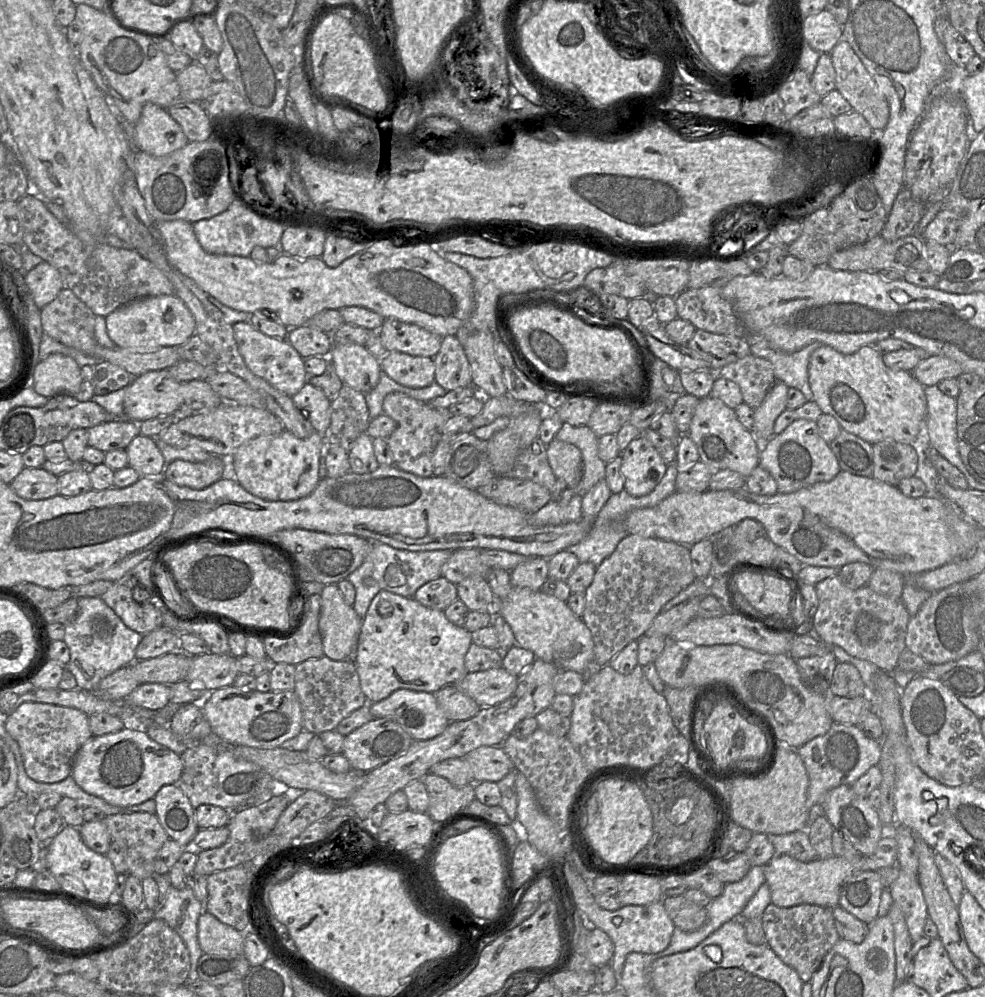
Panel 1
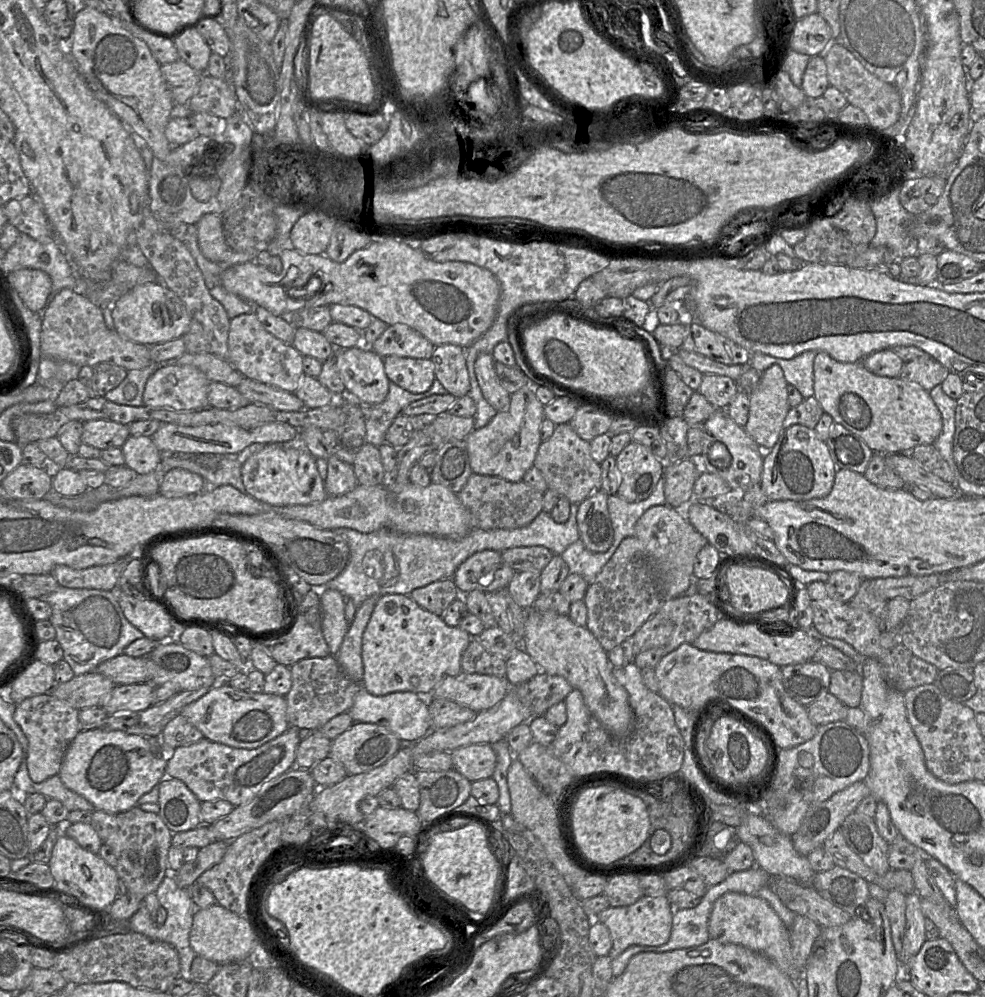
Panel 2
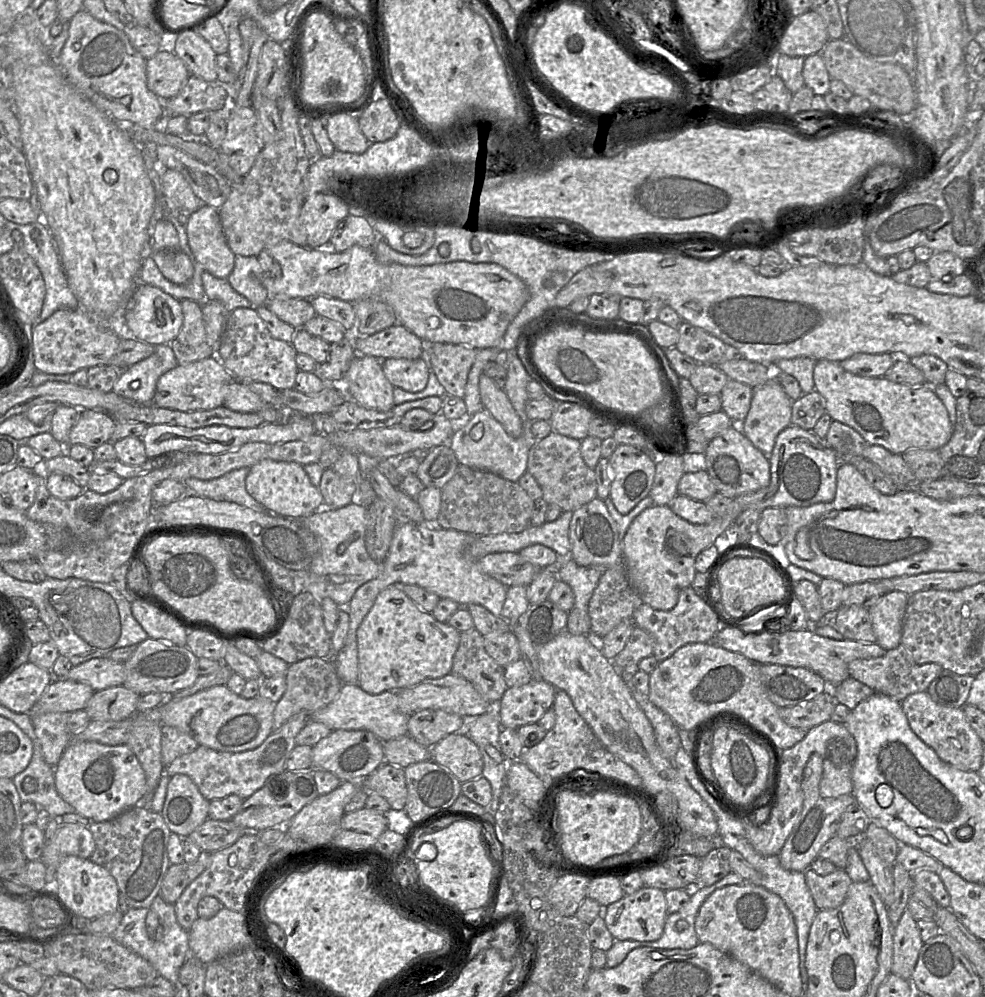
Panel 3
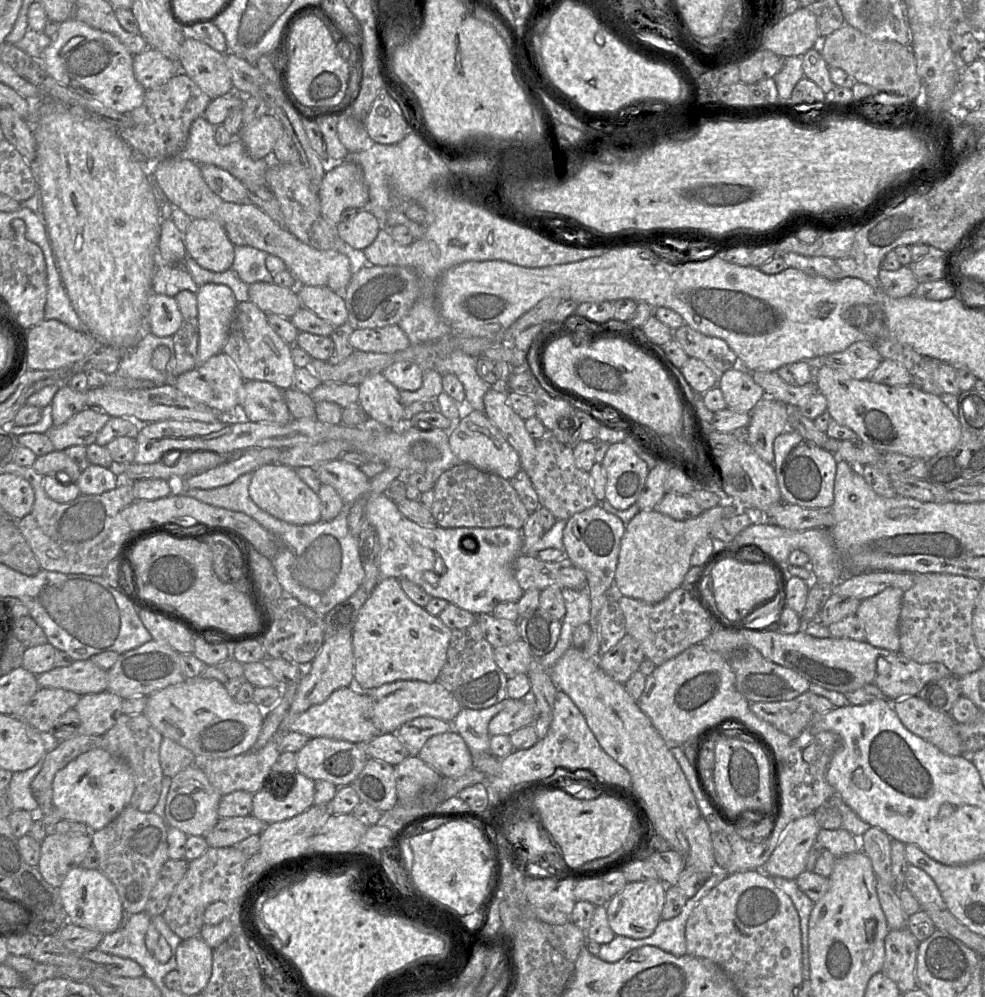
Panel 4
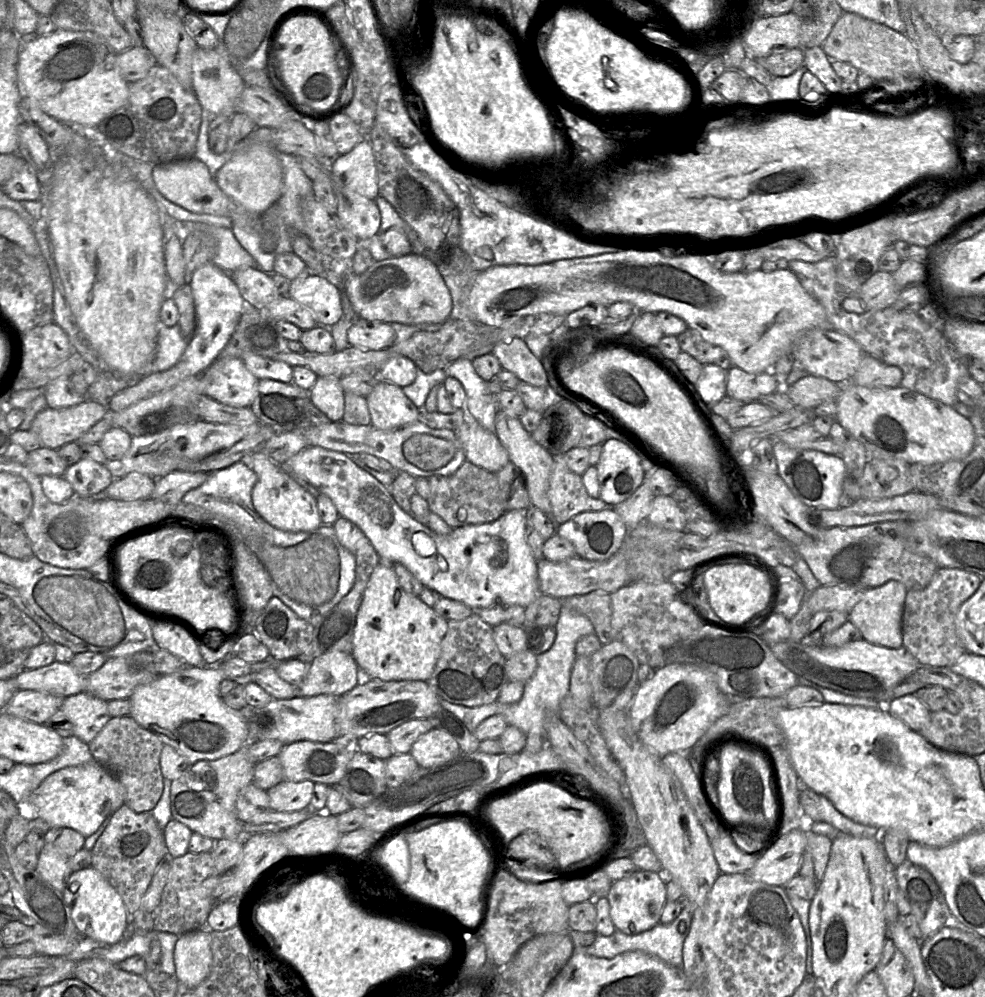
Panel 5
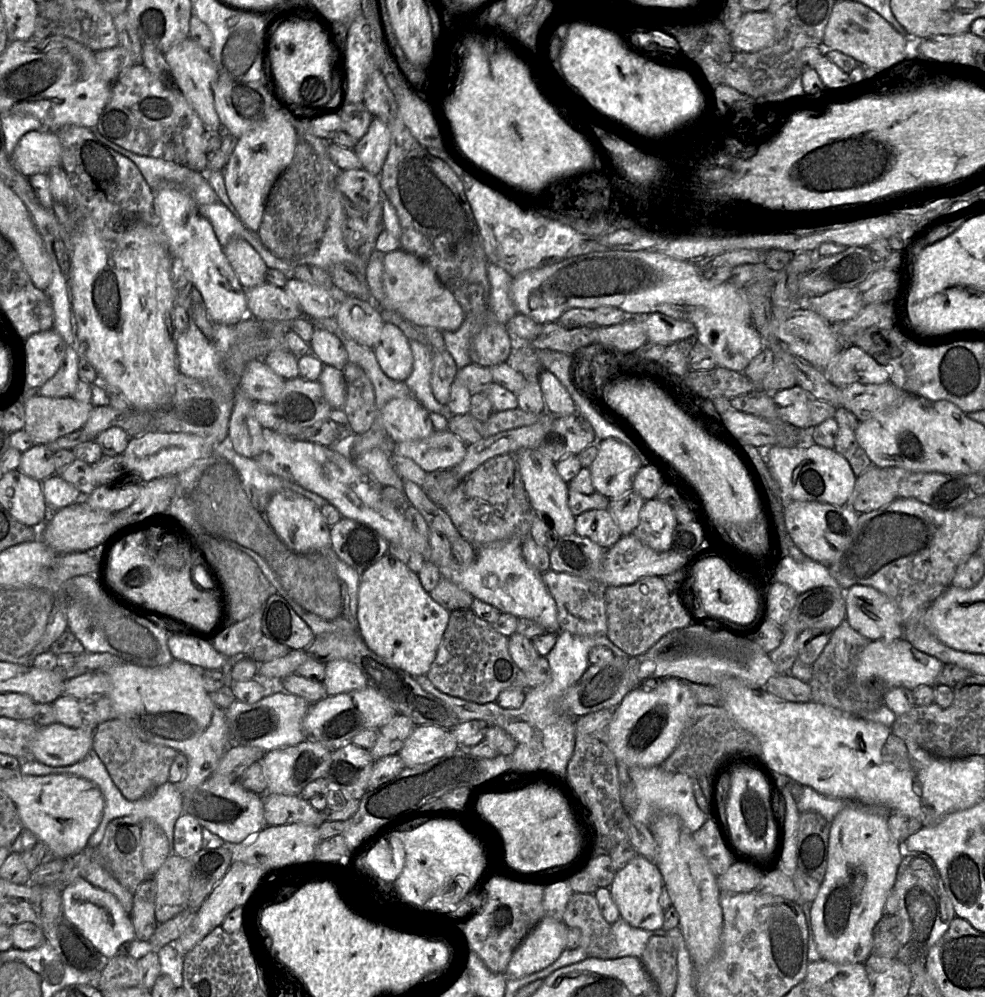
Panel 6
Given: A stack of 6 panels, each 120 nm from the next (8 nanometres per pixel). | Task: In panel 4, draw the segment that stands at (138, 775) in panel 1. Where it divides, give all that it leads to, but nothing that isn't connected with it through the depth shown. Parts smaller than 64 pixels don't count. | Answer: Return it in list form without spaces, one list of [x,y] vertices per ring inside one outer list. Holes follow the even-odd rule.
[[[92,749],[56,773],[52,790],[53,804],[62,819],[83,823],[92,832],[102,829],[130,805],[135,780],[130,767],[122,759],[104,749]]]

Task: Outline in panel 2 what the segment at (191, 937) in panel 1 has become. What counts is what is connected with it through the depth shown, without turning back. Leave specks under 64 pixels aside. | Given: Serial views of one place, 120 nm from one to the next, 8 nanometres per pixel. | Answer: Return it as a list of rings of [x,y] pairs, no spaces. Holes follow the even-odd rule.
[[[170,873],[164,877],[159,887],[155,891],[157,899],[161,907],[166,910],[167,917],[162,925],[157,925],[151,918],[146,907],[143,906],[143,899],[140,903],[140,907],[137,912],[129,919],[129,927],[133,932],[137,932],[145,935],[146,937],[163,941],[171,944],[177,951],[180,961],[179,976],[184,980],[191,981],[191,964],[196,956],[196,953],[190,946],[189,935],[193,923],[193,915],[196,907],[190,897],[189,888],[178,887],[173,873]]]

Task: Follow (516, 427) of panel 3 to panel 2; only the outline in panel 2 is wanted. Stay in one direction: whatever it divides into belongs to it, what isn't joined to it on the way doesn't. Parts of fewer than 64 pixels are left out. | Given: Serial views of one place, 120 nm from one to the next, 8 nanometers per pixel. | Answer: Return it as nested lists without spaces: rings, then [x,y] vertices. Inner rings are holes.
[[[480,353],[474,364],[474,371],[486,401],[498,412],[507,411],[511,394],[503,388],[498,379],[492,354]]]

